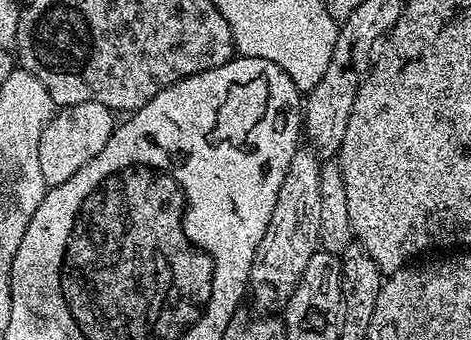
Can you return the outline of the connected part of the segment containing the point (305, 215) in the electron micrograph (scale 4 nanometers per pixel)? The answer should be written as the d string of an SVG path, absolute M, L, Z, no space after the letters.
M298 148L291 156L287 176L279 187L279 200L275 200L275 212L271 212L271 224L257 249L257 260L249 273L248 289L263 305L266 311L284 311L291 292L307 268L307 260L319 249L319 172L322 159L309 148Z

